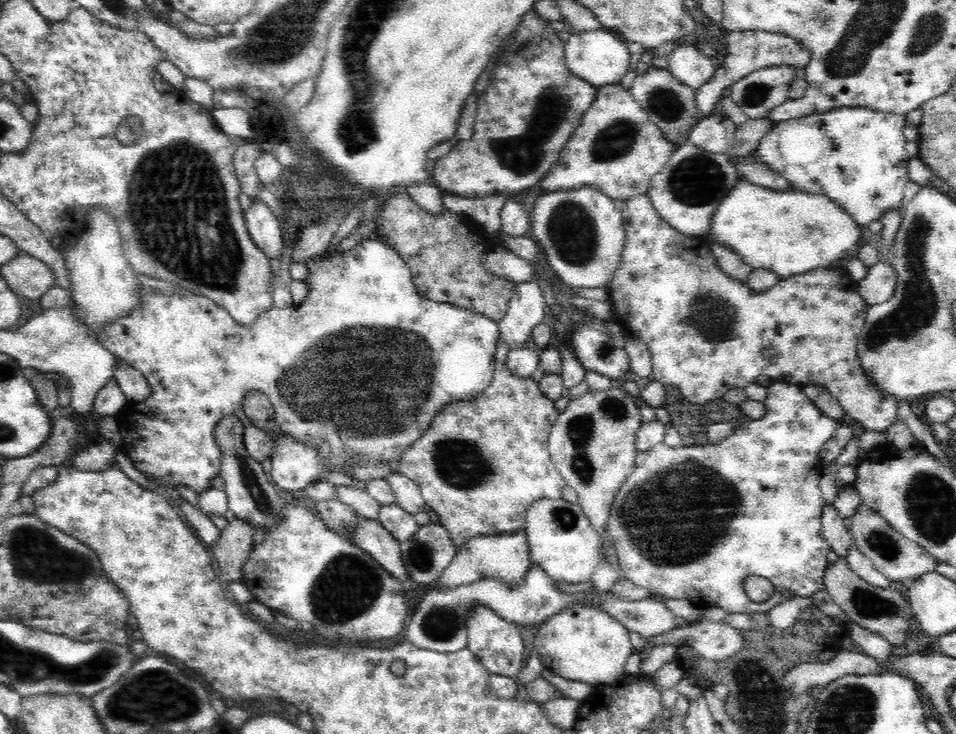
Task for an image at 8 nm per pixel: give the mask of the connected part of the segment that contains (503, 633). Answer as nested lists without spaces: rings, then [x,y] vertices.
[[[480,605],[472,607],[465,627],[468,636],[468,649],[482,662],[489,673],[516,677],[524,664],[524,644],[520,630],[514,622],[501,618],[492,607]]]

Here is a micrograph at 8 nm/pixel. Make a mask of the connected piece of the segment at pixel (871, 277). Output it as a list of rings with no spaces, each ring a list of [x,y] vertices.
[[[878,262],[869,267],[866,277],[857,283],[857,289],[869,306],[874,306],[892,298],[896,280],[897,273],[891,262]]]

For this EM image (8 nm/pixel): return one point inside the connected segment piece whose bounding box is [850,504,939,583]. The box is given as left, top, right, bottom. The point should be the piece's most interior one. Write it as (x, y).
(897, 557)

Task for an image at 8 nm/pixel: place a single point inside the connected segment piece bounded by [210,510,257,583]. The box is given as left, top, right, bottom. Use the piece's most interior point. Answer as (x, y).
(231, 551)

